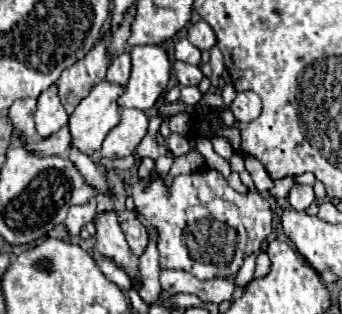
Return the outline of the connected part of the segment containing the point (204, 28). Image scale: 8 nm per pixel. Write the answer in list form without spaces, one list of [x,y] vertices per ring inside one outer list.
[[[200,20],[188,28],[188,40],[200,50],[210,50],[216,44],[214,30],[204,20]]]

